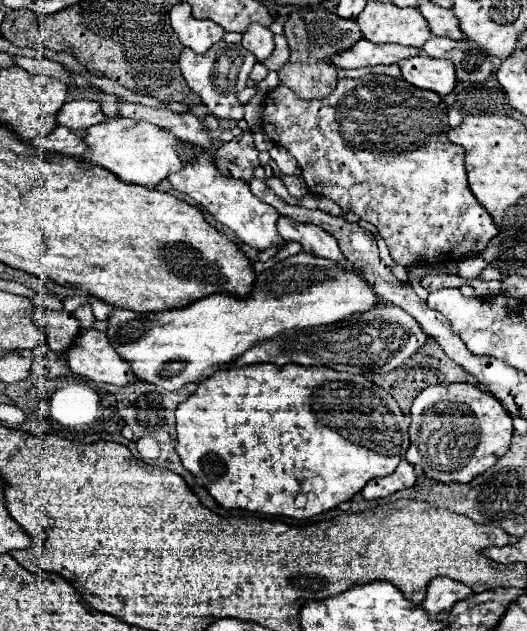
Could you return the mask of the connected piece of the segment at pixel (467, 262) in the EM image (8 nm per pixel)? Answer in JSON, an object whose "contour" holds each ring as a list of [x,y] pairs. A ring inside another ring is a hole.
{"contour":[[[470,254],[470,256],[462,256],[462,260],[458,260],[458,276],[464,280],[476,280],[480,278],[480,272],[486,268],[486,260],[480,254]]]}

